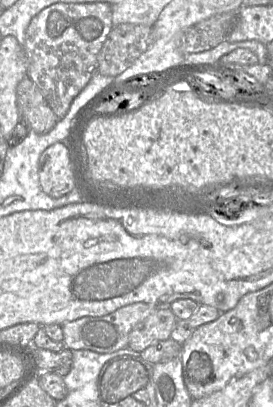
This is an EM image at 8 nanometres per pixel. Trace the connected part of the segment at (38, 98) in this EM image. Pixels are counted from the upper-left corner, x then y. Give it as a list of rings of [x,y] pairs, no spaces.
[[[25,76],[16,88],[20,118],[25,119],[31,130],[38,134],[49,132],[58,121],[40,89]]]

